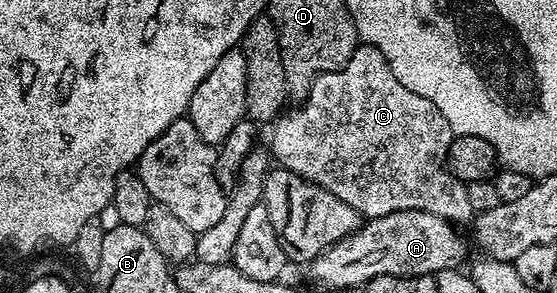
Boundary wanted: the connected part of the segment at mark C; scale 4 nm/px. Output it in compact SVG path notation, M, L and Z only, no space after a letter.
M366 43L360 44L359 48L353 51L351 58L340 69L331 69L327 73L319 74L300 101L303 102L296 109L290 110L288 108L286 111L281 112L273 122L274 128L279 128L271 133L272 143L279 148L276 153L273 153L273 157L282 168L292 169L299 173L301 177L314 181L316 185L322 185L331 193L335 193L342 201L355 206L360 214L367 219L387 215L397 209L428 209L432 213L441 213L447 216L455 223L467 220L467 222L470 222L472 220L473 206L471 197L467 193L467 185L456 177L449 164L453 134L445 115L441 115L441 111L437 111L437 107L430 99L422 97L417 91L409 88L405 83L401 83L401 79L397 79L397 75L391 69L391 64L381 50Z

